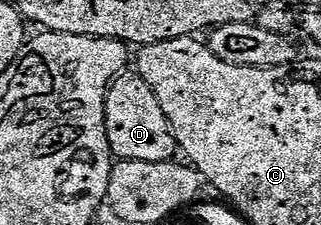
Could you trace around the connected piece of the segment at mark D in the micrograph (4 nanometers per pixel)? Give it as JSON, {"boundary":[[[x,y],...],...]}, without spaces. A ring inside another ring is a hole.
{"boundary":[[[124,71],[111,82],[105,99],[105,131],[109,135],[109,147],[112,154],[120,161],[140,160],[143,163],[161,163],[170,161],[176,156],[175,136],[171,134],[169,119],[165,119],[165,111],[161,111],[161,103],[157,103],[157,95],[153,95],[153,87],[141,79],[137,71]]]}

